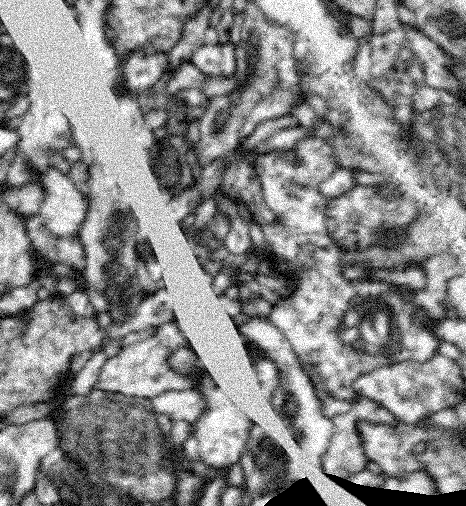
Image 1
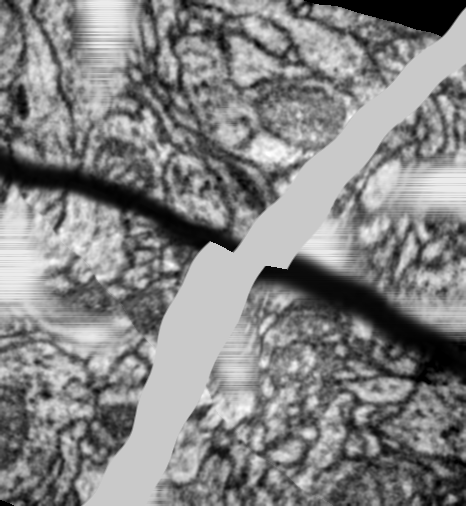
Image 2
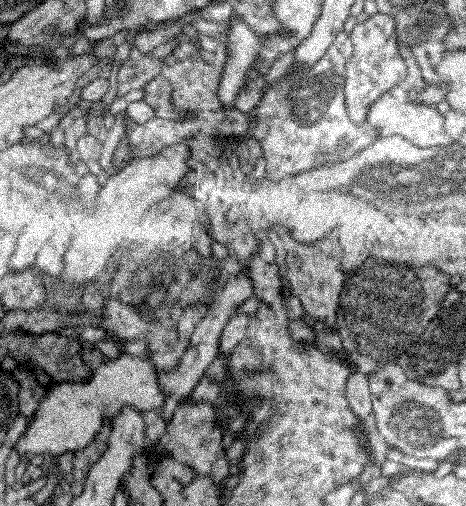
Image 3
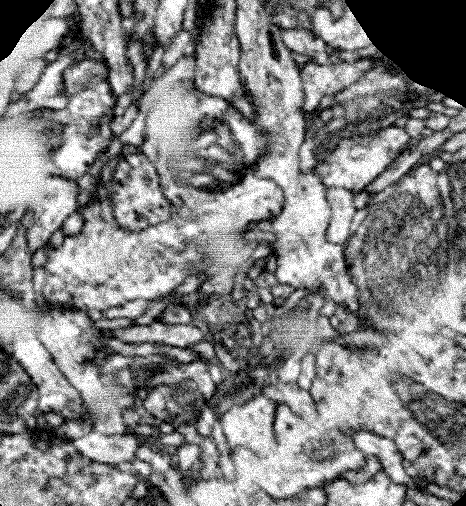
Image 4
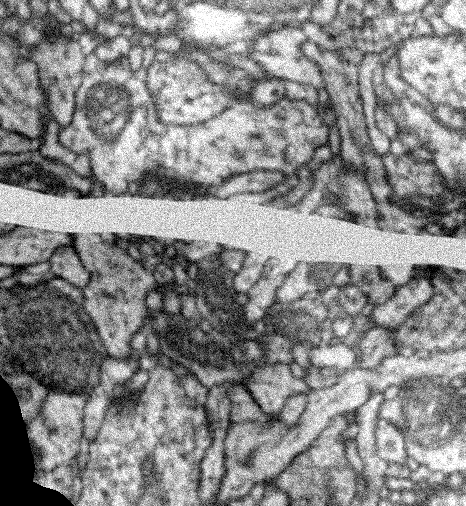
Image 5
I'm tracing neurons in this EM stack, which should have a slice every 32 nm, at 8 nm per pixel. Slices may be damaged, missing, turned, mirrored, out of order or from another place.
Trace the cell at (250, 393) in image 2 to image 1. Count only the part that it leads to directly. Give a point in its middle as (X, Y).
(64, 208)

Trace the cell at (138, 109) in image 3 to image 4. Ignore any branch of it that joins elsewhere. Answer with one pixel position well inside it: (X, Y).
(74, 224)

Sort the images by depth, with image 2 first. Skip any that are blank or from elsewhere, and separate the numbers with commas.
2, 4, 5, 1, 3

